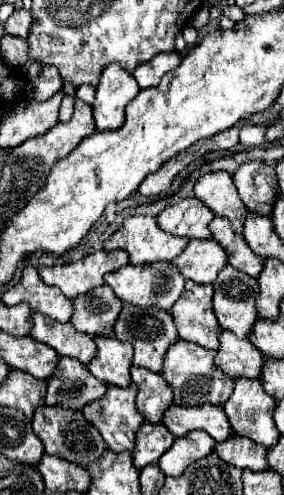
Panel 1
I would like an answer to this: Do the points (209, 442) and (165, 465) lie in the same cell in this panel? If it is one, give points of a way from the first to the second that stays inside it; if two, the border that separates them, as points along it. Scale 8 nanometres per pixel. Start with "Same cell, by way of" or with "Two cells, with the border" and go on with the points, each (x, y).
Same cell, by way of (198, 454)

